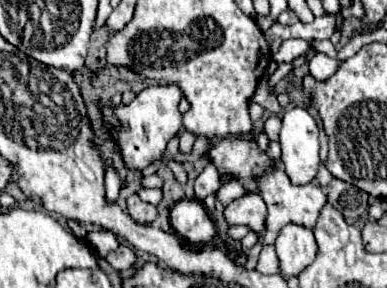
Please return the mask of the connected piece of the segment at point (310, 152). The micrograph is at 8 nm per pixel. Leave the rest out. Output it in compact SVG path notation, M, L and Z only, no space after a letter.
M293 107L283 115L281 161L293 185L309 183L319 169L319 129L303 107Z

